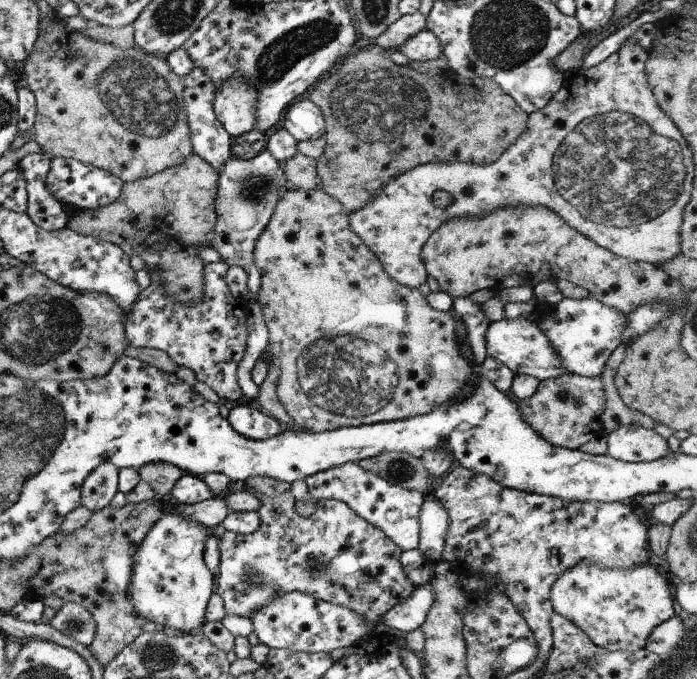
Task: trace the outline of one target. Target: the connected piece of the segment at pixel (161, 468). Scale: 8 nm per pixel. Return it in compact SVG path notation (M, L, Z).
M153 462L137 469L141 480L145 480L155 490L157 498L168 494L174 488L183 470L167 462Z

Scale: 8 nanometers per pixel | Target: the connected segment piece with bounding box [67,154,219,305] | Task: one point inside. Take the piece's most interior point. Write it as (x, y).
(164, 219)

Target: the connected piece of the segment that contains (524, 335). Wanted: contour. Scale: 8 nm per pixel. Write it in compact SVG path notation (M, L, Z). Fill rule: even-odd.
M525 317L491 322L486 331L486 346L487 354L507 366L515 375L534 377L540 382L558 378L567 372L544 331Z

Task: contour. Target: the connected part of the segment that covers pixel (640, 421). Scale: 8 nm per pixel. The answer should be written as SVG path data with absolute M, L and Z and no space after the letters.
M622 341L620 346L610 354L610 358L606 361L601 374L605 392L605 409L601 414L601 423L605 434L609 434L624 425L640 425L649 429L657 426L657 423L648 415L627 407L618 394L615 385L615 374L620 363L624 360L626 347L627 343Z

